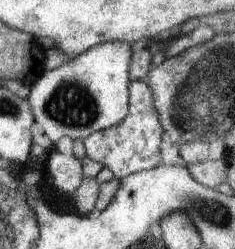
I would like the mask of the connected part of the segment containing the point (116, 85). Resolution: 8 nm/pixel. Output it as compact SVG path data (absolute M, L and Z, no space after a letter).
M107 42L95 46L73 60L67 60L55 70L43 70L41 76L29 86L29 96L25 98L31 106L35 124L41 132L55 144L59 138L71 138L73 142L83 142L95 132L103 132L111 126L117 126L129 112L129 62L131 62L131 44L125 42Z

